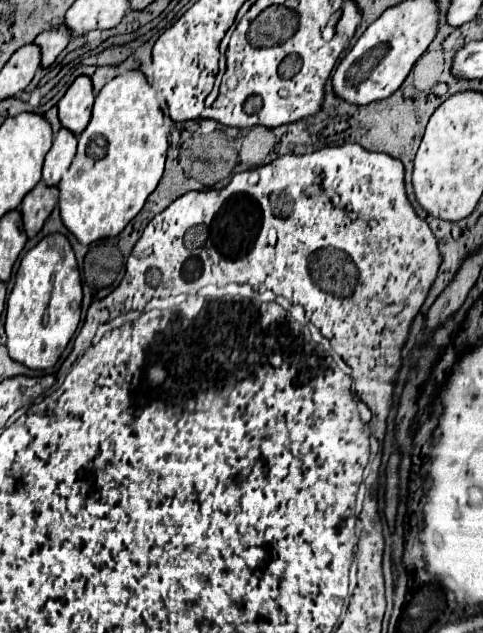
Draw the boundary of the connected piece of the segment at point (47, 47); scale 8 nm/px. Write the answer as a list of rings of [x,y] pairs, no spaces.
[[[60,26],[58,30],[48,30],[48,32],[42,32],[42,36],[38,36],[34,40],[42,52],[42,68],[48,68],[56,58],[58,54],[66,48],[66,44],[70,42],[70,32]]]

